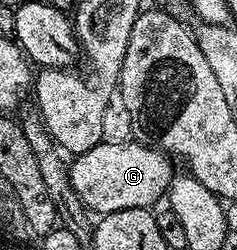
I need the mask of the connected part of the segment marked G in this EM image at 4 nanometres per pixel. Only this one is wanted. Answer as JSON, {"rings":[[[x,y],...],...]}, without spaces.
{"rings":[[[105,140],[90,148],[90,152],[82,152],[71,159],[72,187],[84,207],[96,216],[139,206],[152,208],[159,198],[161,201],[167,195],[174,177],[172,163],[173,159],[164,151],[144,145],[143,142]]]}

